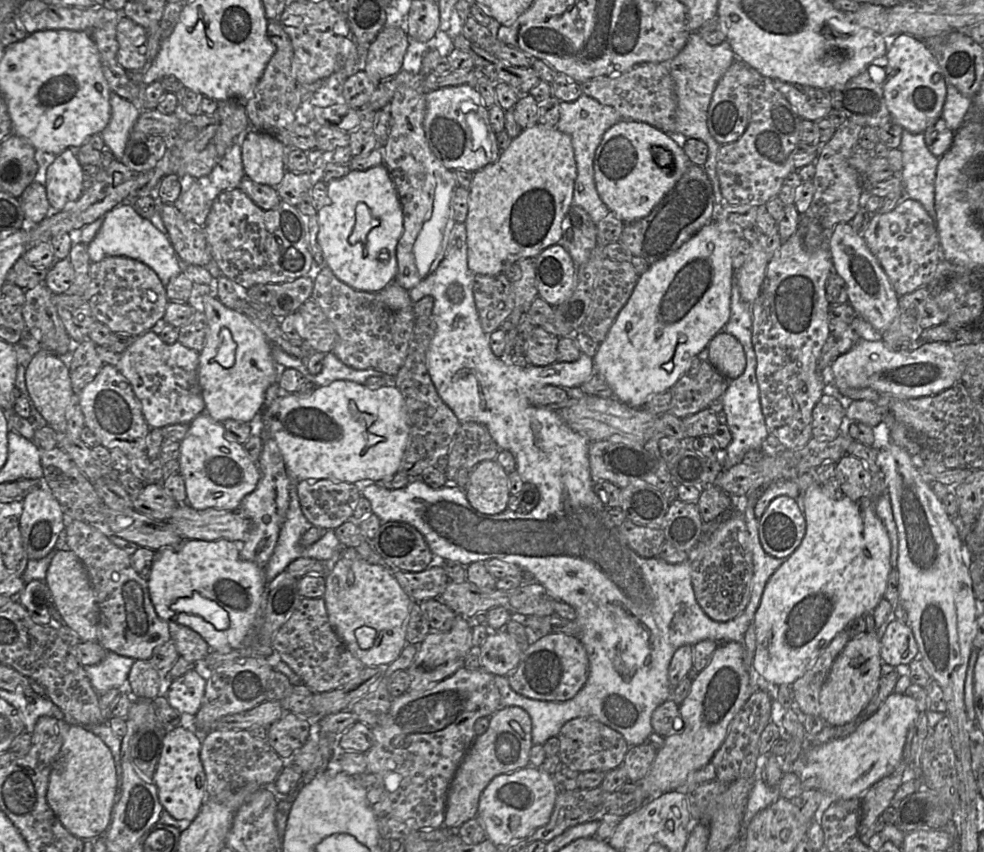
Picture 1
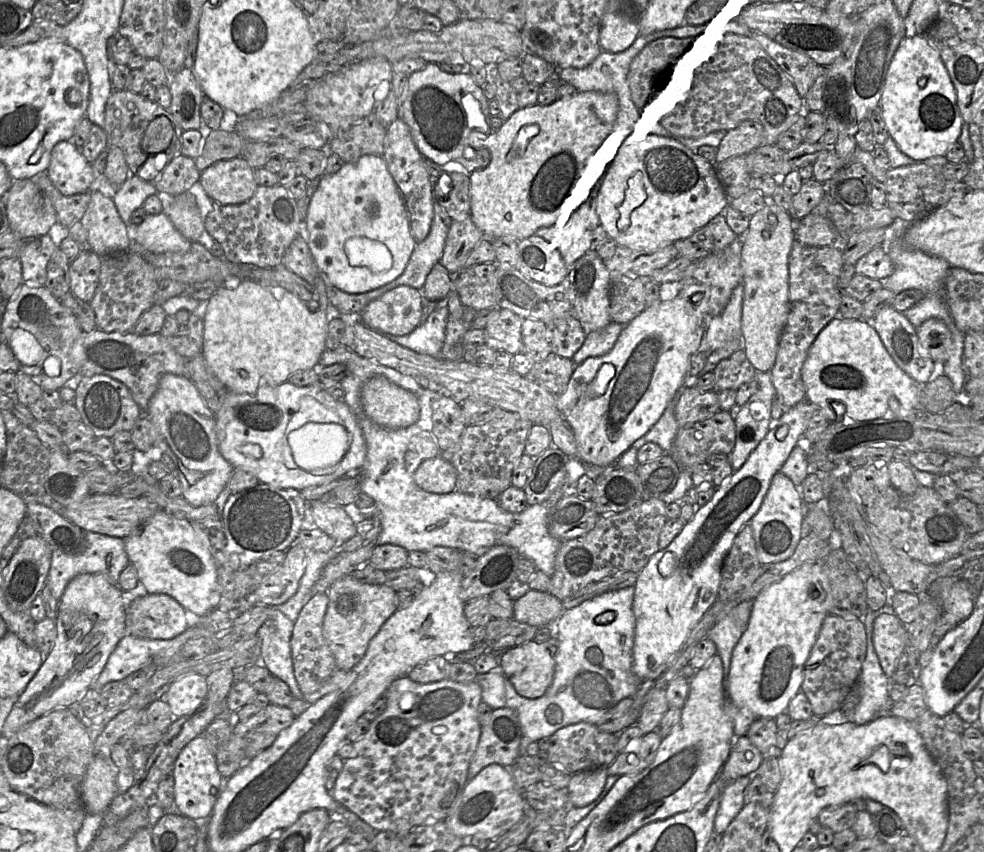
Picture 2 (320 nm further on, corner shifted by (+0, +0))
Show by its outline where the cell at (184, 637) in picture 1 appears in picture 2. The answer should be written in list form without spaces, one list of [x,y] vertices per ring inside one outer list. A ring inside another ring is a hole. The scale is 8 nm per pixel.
[[[150,594],[128,601],[126,635],[146,639],[172,639],[187,628],[185,608],[168,594]]]

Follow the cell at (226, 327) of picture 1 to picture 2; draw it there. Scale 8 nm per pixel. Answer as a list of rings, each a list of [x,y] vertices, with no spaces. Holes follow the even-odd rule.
[[[243,279],[236,286],[225,286],[218,289],[208,300],[207,310],[204,316],[204,333],[202,354],[206,364],[215,377],[227,388],[229,392],[237,394],[256,395],[260,385],[278,386],[289,382],[289,377],[298,372],[319,367],[319,360],[322,353],[326,350],[326,335],[329,321],[325,311],[311,312],[306,303],[295,294],[277,286],[265,286],[256,281]]]

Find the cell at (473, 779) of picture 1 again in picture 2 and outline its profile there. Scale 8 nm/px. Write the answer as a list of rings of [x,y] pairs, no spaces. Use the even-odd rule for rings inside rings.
[[[506,706],[494,709],[488,722],[481,727],[479,742],[468,768],[468,780],[490,764],[510,768],[520,756],[521,737],[516,712]]]

